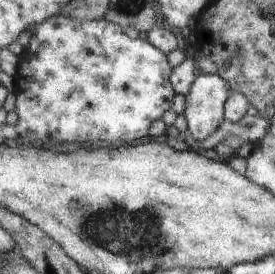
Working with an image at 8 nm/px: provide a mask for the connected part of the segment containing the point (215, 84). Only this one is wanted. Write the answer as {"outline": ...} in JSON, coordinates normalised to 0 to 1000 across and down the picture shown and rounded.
{"outline":[[[724,266],[695,336],[676,350],[665,409],[680,474],[705,511],[745,511],[811,453],[833,350],[829,296],[811,281]]]}

